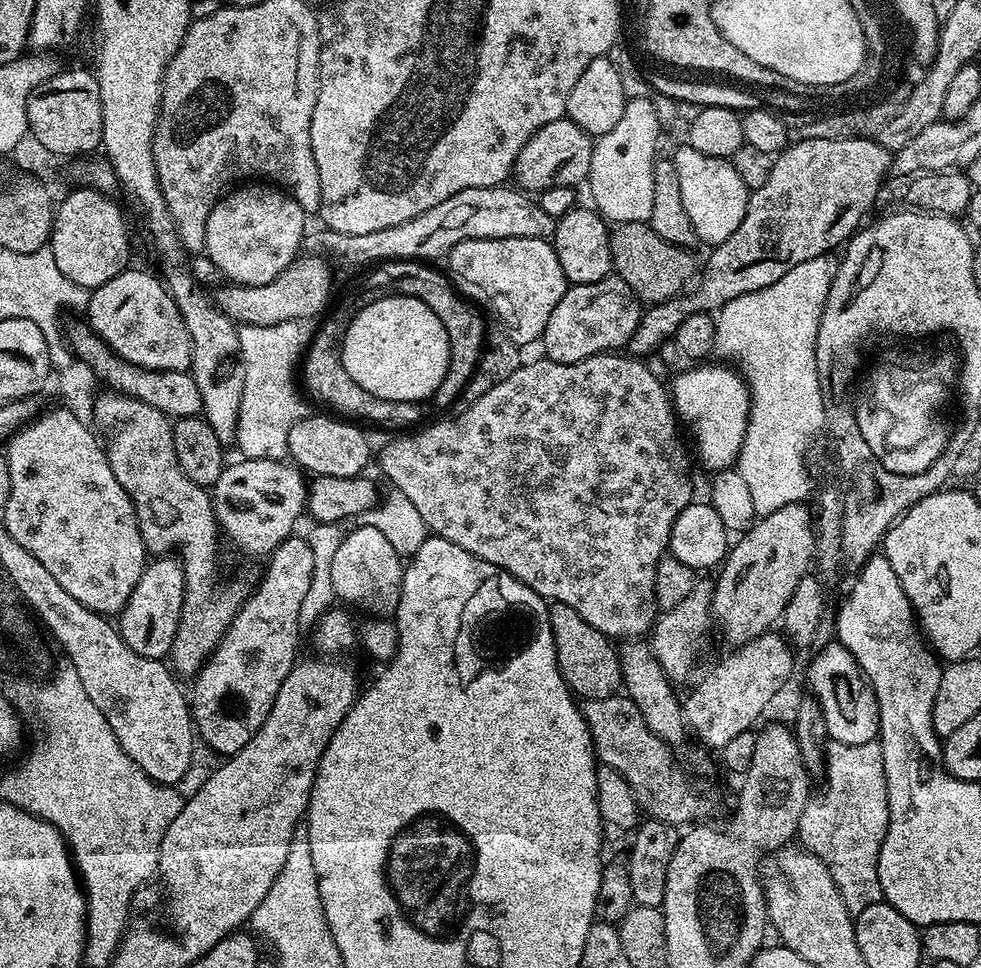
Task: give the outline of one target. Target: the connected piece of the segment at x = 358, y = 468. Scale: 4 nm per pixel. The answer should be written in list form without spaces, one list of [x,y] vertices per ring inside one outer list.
[[[311,414],[293,426],[289,434],[288,456],[313,477],[350,478],[361,475],[368,464],[368,440],[360,429],[363,427],[332,414],[323,415]]]

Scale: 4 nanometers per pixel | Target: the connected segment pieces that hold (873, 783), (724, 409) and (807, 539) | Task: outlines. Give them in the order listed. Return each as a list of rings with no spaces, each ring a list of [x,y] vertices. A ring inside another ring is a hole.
[[[876,740],[861,744],[831,741],[827,745],[822,767],[824,789],[809,799],[800,819],[799,843],[817,856],[826,866],[826,870],[830,870],[830,878],[834,878],[842,894],[842,902],[846,902],[848,911],[853,914],[866,910],[866,906],[871,904],[881,903],[884,894],[878,878],[878,858],[882,842],[886,838],[890,806],[886,794],[886,770],[882,766],[876,766],[872,773],[868,773],[868,752],[875,753],[877,748]]]
[[[688,366],[685,372],[676,376],[676,381],[670,384],[672,407],[676,409],[677,417],[688,423],[692,436],[696,439],[696,456],[704,468],[709,468],[712,474],[719,474],[731,469],[736,463],[736,456],[746,434],[748,425],[748,409],[750,397],[747,384],[738,381],[724,388],[724,400],[716,397],[716,388],[708,384],[700,366]]]
[[[807,503],[782,506],[782,510],[774,510],[774,514],[759,517],[747,529],[748,532],[740,541],[733,543],[728,549],[720,577],[715,577],[712,590],[711,619],[720,627],[728,646],[739,646],[769,631],[784,615],[786,602],[790,602],[790,594],[794,594],[794,586],[802,577],[809,575],[811,564],[814,564],[816,534],[814,512],[808,509]]]

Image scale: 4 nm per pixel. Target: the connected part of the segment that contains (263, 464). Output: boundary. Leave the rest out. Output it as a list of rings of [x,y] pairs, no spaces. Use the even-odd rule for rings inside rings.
[[[238,460],[229,468],[228,465],[221,467],[218,482],[210,489],[212,509],[227,543],[229,540],[244,556],[267,558],[282,541],[293,535],[295,528],[292,527],[299,522],[300,515],[305,515],[306,476],[299,467],[284,460]]]

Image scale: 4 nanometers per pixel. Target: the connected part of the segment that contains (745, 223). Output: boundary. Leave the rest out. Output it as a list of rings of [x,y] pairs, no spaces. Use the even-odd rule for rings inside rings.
[[[864,136],[845,140],[810,138],[789,143],[788,147],[773,159],[770,179],[749,195],[748,209],[742,218],[742,226],[738,226],[738,230],[734,230],[734,234],[730,234],[726,242],[715,245],[709,251],[712,253],[709,254],[708,261],[705,264],[703,261],[702,271],[687,294],[673,296],[661,304],[651,305],[641,315],[638,326],[626,345],[627,351],[636,358],[647,357],[647,352],[655,353],[665,342],[671,341],[678,326],[682,326],[682,322],[690,314],[715,313],[726,302],[742,298],[742,294],[754,294],[754,290],[762,290],[778,282],[778,278],[782,278],[786,270],[794,270],[794,266],[810,262],[810,258],[829,255],[851,240],[853,232],[865,223],[864,215],[871,210],[872,203],[880,192],[880,183],[894,164],[893,153],[882,147],[877,139],[868,139]]]

